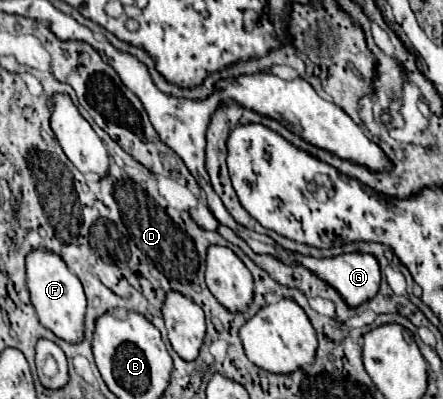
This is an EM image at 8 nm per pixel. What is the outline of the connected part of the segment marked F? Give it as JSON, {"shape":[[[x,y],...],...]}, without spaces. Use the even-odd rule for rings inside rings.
{"shape":[[[31,251],[27,255],[27,285],[41,325],[67,343],[81,343],[85,319],[85,293],[81,281],[65,267],[65,261],[49,251]]]}

